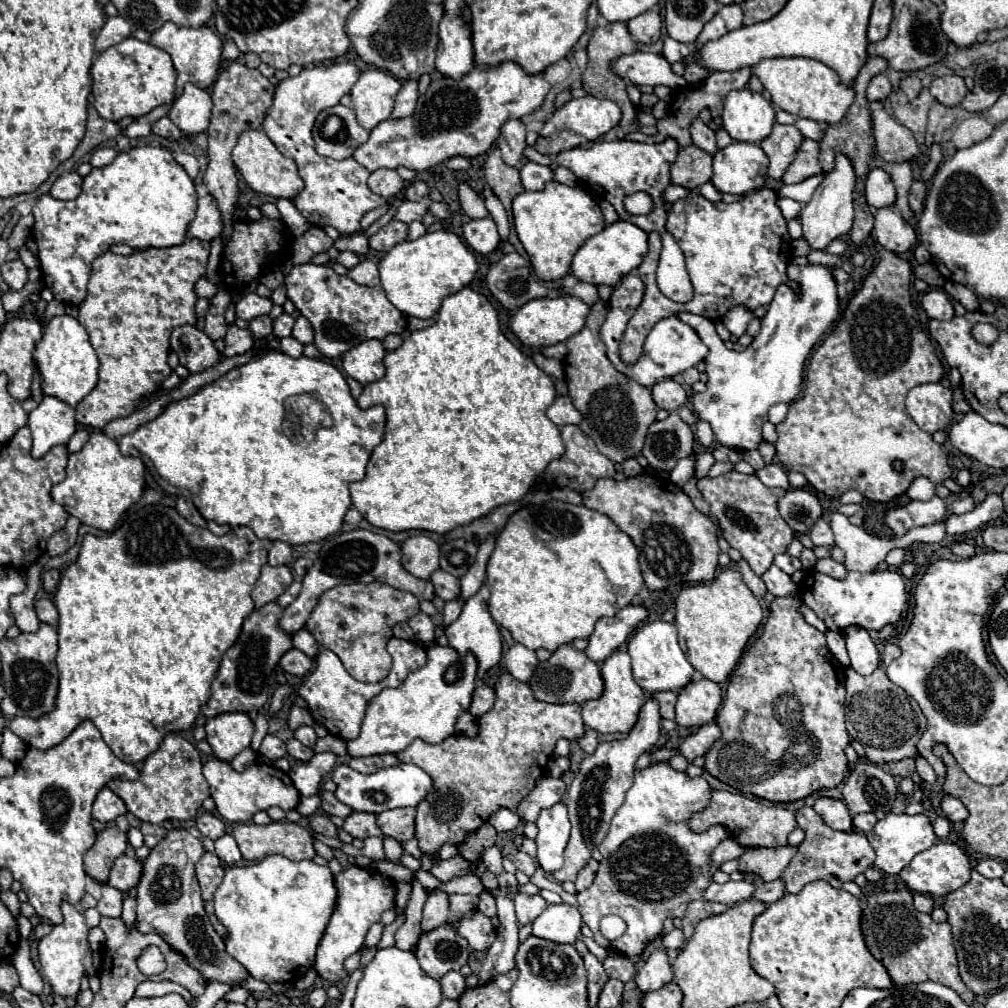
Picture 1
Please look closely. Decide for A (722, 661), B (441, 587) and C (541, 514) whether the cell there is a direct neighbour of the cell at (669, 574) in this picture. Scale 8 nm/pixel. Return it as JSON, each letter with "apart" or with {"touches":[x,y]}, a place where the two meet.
{"A":{"touches":[701,582]},"B":"apart","C":{"touches":[625,533]}}

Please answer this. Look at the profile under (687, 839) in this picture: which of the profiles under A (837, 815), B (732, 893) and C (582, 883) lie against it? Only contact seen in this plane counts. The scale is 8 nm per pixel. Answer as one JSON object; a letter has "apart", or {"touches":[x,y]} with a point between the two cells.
{"A":"apart","B":{"touches":[704,889]},"C":{"touches":[589,886]}}

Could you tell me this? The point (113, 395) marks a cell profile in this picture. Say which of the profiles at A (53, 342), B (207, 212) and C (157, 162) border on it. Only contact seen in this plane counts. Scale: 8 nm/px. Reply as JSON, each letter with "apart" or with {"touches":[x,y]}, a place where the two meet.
{"A":{"touches":[97,357]},"B":{"touches":[199,239]},"C":{"touches":[89,277]}}

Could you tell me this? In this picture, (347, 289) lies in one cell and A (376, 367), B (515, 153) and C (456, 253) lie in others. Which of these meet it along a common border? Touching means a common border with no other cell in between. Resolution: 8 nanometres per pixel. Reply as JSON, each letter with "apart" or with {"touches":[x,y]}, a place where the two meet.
{"A":{"touches":[359,344]},"B":"apart","C":{"touches":[391,302]}}

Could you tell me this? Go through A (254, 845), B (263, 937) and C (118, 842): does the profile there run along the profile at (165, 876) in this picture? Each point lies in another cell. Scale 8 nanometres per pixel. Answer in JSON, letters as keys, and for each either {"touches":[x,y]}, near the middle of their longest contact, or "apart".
{"A":"apart","B":{"touches":[236,959]},"C":"apart"}

